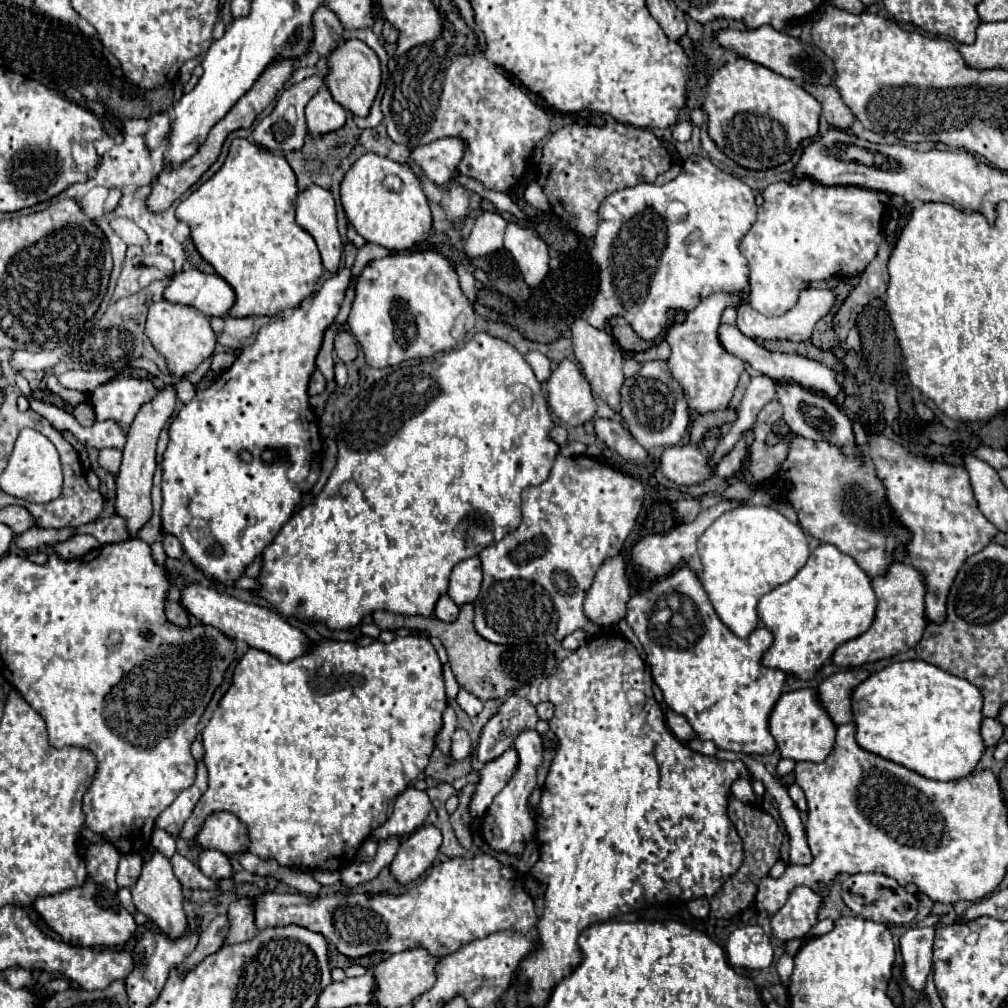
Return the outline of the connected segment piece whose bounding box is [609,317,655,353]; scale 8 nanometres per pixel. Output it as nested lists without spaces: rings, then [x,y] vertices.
[[[613,317],[609,323],[611,323],[611,329],[613,329],[613,337],[617,339],[617,343],[619,343],[625,351],[637,353],[637,351],[645,351],[645,349],[649,349],[649,347],[655,345],[653,341],[649,343],[649,341],[641,339],[623,317]]]

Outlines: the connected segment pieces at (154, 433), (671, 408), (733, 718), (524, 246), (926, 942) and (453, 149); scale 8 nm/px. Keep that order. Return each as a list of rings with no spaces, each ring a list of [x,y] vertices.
[[[167,387],[165,391],[159,391],[155,395],[155,401],[143,405],[139,409],[129,437],[127,445],[123,449],[123,461],[121,469],[117,473],[117,497],[115,497],[115,513],[125,519],[125,527],[129,537],[137,537],[139,529],[151,519],[151,481],[155,473],[155,449],[157,449],[157,439],[163,429],[163,425],[169,421],[173,409],[175,409],[175,389]]]
[[[647,361],[641,371],[625,381],[621,389],[621,415],[625,417],[629,433],[645,449],[677,445],[689,425],[689,411],[683,389],[673,379],[667,361]]]
[[[687,565],[671,571],[667,577],[661,577],[653,583],[655,585],[637,591],[627,601],[625,621],[643,645],[647,663],[653,673],[653,681],[663,691],[667,707],[673,709],[677,715],[683,715],[691,723],[699,739],[713,741],[721,751],[747,751],[747,755],[773,753],[777,745],[769,733],[769,713],[781,695],[785,673],[761,665],[763,653],[773,643],[771,631],[767,631],[765,627],[757,627],[745,639],[733,635],[717,617],[701,581]]]
[[[509,223],[505,231],[505,249],[513,255],[523,281],[527,285],[539,285],[549,271],[547,245],[533,229]]]
[[[936,926],[911,927],[899,939],[899,949],[903,955],[903,973],[907,983],[915,991],[925,989],[925,979],[931,971],[931,947]]]
[[[443,137],[431,145],[415,147],[411,157],[433,183],[443,185],[455,175],[455,167],[463,157],[463,141],[455,137]]]

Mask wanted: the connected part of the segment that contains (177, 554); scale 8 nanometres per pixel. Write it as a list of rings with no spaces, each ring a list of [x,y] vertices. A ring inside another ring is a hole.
[[[173,535],[163,537],[163,549],[165,549],[167,557],[171,557],[171,559],[181,559],[183,557],[183,547],[181,547],[179,539],[173,537]]]

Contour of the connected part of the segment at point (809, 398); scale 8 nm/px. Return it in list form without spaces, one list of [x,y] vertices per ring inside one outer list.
[[[785,383],[777,385],[777,399],[783,405],[783,419],[789,425],[791,433],[797,437],[805,437],[811,441],[827,441],[831,445],[843,447],[843,445],[855,445],[851,419],[823,393],[809,391],[807,387],[799,383]]]

